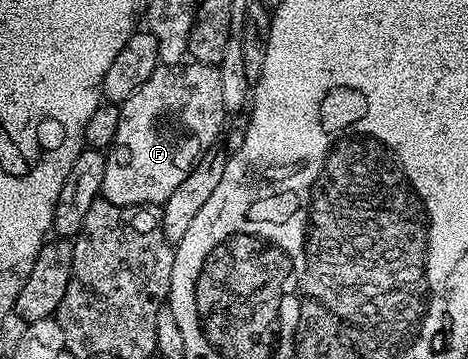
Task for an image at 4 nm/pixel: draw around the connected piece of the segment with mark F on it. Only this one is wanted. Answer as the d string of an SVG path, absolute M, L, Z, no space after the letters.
M189 61L176 67L161 65L130 99L120 104L119 130L105 155L101 186L104 199L120 207L140 203L164 205L167 197L183 185L183 180L195 169L195 165L199 165L201 158L218 142L217 134L227 118L223 105L223 85L219 85L220 76L220 70L207 63Z

